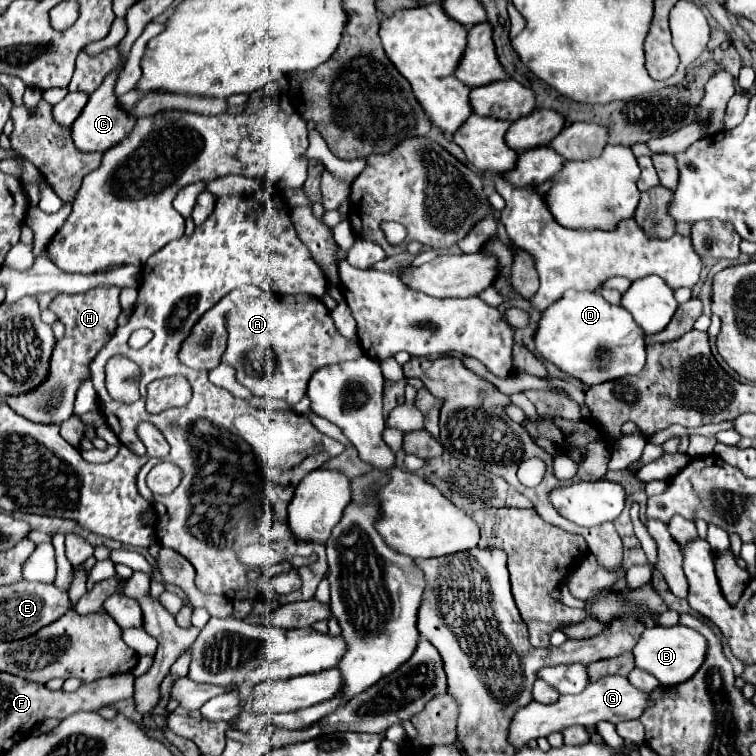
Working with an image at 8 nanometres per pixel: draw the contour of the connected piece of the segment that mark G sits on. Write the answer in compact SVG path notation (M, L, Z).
M605 676L601 680L591 682L581 694L577 696L561 696L553 704L539 704L531 702L529 706L517 710L511 730L509 730L509 740L513 746L523 746L533 738L549 736L553 732L563 732L569 726L595 726L601 720L607 720L611 724L623 722L623 720L635 720L639 718L649 706L649 694L639 692L637 688L631 686L631 682L623 676Z

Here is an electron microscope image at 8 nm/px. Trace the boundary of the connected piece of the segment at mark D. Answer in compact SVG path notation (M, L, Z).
M567 290L561 300L543 312L535 344L543 358L559 366L565 374L593 386L629 374L639 374L645 366L643 338L645 332L625 308L609 304L597 292Z

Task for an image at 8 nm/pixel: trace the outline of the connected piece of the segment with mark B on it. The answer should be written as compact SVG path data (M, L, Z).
M655 626L655 628L647 628L639 642L633 648L633 656L635 656L635 664L647 672L651 672L663 686L677 686L681 682L687 682L703 664L705 656L707 656L707 640L683 626Z

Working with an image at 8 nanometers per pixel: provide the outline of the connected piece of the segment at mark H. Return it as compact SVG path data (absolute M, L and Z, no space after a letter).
M101 288L101 290L81 294L81 296L57 294L51 300L49 308L65 324L65 336L63 336L63 340L57 342L57 346L53 350L51 374L37 390L23 394L23 396L17 396L17 398L9 396L7 404L23 418L33 420L33 422L41 422L41 424L59 424L59 420L71 418L75 392L77 392L81 380L89 376L89 364L91 364L93 356L111 338L109 330L117 328L117 316L121 312L121 306L125 312L131 312L135 300L137 300L135 288L121 290L121 304L119 304L119 288Z

